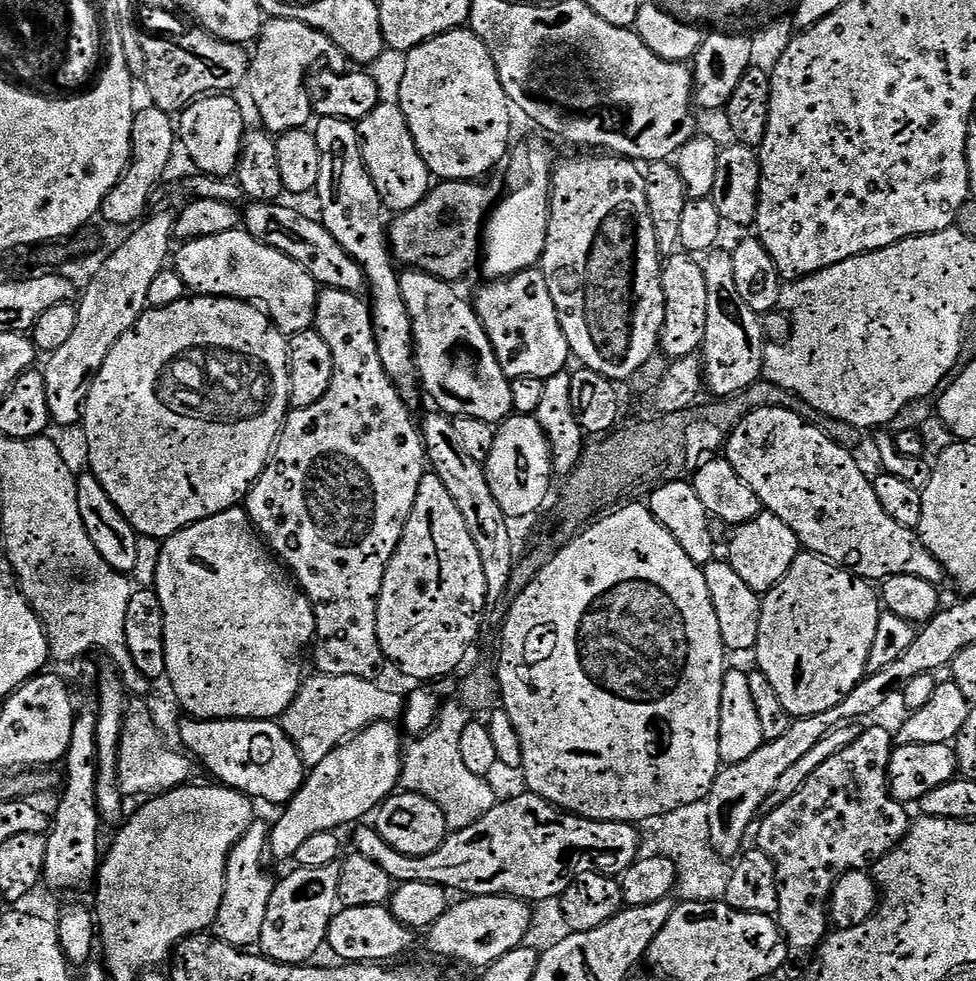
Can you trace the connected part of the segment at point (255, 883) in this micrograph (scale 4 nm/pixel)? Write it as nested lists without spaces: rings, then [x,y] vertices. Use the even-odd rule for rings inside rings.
[[[254,820],[243,836],[232,848],[227,860],[227,878],[222,906],[212,927],[213,935],[236,948],[250,948],[260,940],[262,927],[266,922],[270,898],[275,888],[275,877],[265,864],[269,859],[271,827],[269,823]]]

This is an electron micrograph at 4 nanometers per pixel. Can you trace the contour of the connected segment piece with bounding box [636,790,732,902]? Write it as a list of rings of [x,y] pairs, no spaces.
[[[713,790],[698,802],[637,821],[637,832],[644,836],[643,849],[651,855],[670,859],[683,872],[678,881],[678,894],[683,901],[721,901],[727,897],[731,873],[718,872],[713,846],[720,828],[722,832],[725,810],[722,796]]]

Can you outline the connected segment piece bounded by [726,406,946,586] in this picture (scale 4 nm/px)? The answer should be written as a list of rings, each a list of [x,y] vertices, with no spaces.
[[[773,406],[754,408],[740,419],[740,425],[728,433],[726,459],[730,466],[758,494],[761,505],[773,512],[800,539],[807,551],[829,560],[847,572],[869,582],[883,582],[890,576],[914,574],[937,586],[945,583],[944,567],[926,550],[919,531],[902,526],[882,510],[875,483],[860,469],[860,464],[843,444],[836,444],[823,427],[807,424],[796,412]]]

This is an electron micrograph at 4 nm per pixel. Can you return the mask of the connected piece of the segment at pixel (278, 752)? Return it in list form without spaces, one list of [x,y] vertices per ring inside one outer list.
[[[184,718],[180,724],[180,740],[189,748],[197,761],[204,760],[204,764],[213,772],[215,779],[223,787],[236,788],[253,801],[265,800],[268,804],[283,806],[295,798],[298,790],[306,779],[306,763],[300,757],[292,739],[284,733],[283,727],[276,720],[198,720]]]

